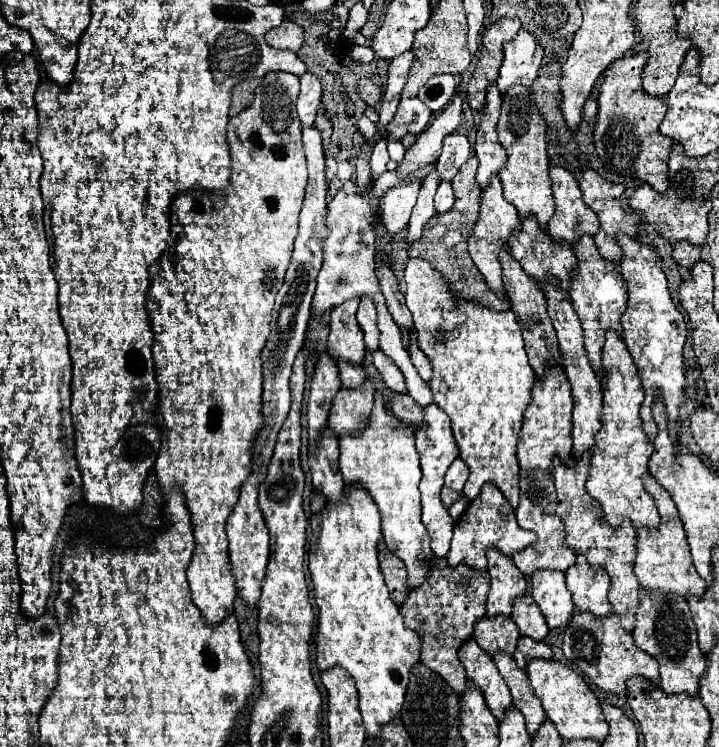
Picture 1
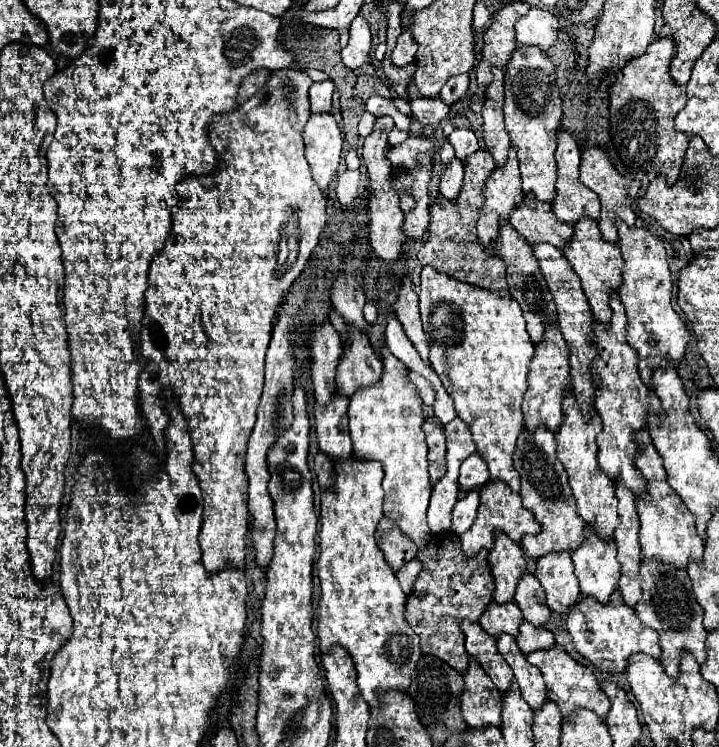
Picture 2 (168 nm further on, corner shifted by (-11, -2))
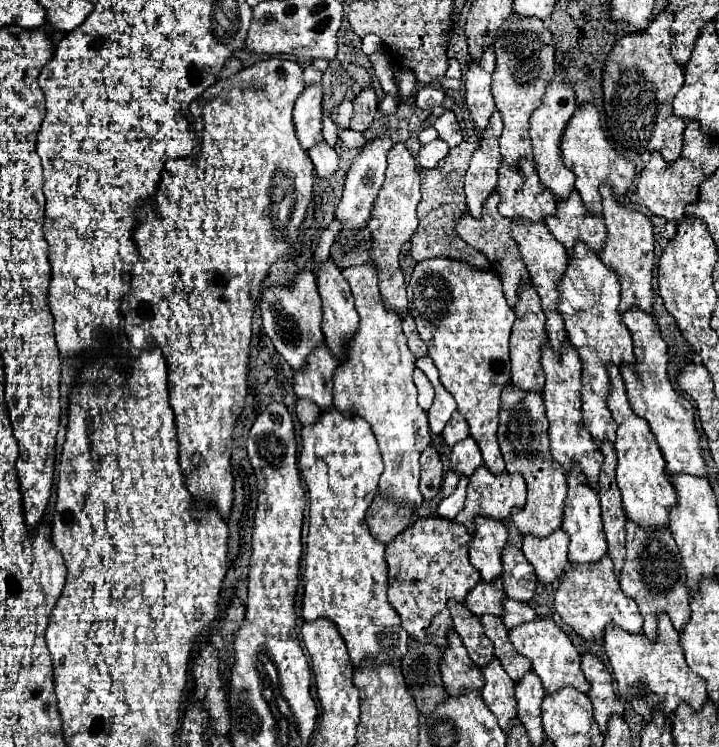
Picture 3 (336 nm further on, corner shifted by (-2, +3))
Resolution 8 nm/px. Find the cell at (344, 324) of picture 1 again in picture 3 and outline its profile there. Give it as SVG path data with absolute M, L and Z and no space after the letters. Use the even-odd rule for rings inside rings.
M380 133L376 135L374 139L368 141L368 145L364 145L360 149L360 153L356 155L354 163L350 165L348 173L346 173L346 185L344 185L344 195L342 195L342 201L336 209L336 217L344 223L344 229L340 231L340 235L336 237L336 241L342 241L348 245L346 239L350 239L354 235L354 229L356 227L364 227L370 219L370 211L372 211L372 205L374 205L374 199L380 191L380 185L384 181L384 171L386 171L386 153L388 149L392 147L392 141L390 141L390 135L388 133Z

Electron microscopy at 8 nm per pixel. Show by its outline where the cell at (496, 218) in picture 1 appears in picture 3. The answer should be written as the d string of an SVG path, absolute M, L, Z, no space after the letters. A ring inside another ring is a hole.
M496 111L490 117L488 127L480 135L480 147L474 151L468 173L464 177L466 203L468 203L468 211L474 217L482 215L482 201L498 185L498 163L502 157L500 149L498 149L500 133L502 133L502 117Z

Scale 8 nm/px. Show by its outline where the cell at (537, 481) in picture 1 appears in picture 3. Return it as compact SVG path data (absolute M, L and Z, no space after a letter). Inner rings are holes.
M512 381L504 385L500 395L500 425L498 425L498 443L510 473L522 473L528 485L528 497L524 509L514 509L512 521L522 535L546 537L552 531L560 529L564 501L568 493L566 473L562 465L550 455L548 449L548 419L544 413L544 399L538 391L522 393L514 387Z

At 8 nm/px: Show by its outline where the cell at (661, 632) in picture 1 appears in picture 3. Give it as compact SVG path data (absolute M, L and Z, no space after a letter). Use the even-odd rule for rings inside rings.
M628 519L626 523L626 561L620 573L620 587L622 591L636 601L640 607L640 615L644 619L644 631L654 635L658 623L658 611L666 611L672 619L676 631L690 619L690 605L688 605L688 587L686 587L686 573L682 567L680 551L672 539L670 529L638 529L634 521Z

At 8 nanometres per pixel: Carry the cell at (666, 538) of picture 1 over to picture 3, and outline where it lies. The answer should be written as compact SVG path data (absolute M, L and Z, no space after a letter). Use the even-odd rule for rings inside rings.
M610 365L610 397L606 399L610 405L610 413L614 417L614 421L618 423L618 431L616 431L616 453L618 453L618 467L616 467L616 481L622 493L622 507L626 511L626 515L638 523L640 527L646 525L656 525L656 527L664 527L668 525L668 517L670 517L670 509L676 503L676 489L672 487L670 479L666 477L666 465L662 461L662 453L658 449L658 443L654 441L654 435L650 433L650 427L644 419L640 419L630 403L628 403L628 395L626 395L626 387L622 383L620 371L618 367Z

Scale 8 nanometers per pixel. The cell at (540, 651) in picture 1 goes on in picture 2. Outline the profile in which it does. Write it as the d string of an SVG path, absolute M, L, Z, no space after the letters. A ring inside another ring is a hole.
M523 622L519 626L519 638L517 638L519 650L527 656L535 650L549 650L555 646L555 636L547 628L535 628L529 622Z

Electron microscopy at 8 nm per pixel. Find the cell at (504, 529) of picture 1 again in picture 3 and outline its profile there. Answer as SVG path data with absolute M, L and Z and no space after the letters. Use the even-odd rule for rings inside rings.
M484 465L480 469L476 469L470 477L468 483L468 491L466 491L466 501L462 511L456 515L456 521L460 525L464 525L468 529L468 533L474 533L474 517L484 515L484 517L492 517L492 519L506 519L510 517L512 507L522 507L526 501L526 483L524 477L520 473L492 473L490 469L486 469Z

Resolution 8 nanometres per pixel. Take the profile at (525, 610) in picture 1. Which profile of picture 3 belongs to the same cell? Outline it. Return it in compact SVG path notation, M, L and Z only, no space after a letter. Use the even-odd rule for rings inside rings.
M506 545L502 553L502 579L508 597L518 601L530 601L534 597L536 591L534 567L514 545Z

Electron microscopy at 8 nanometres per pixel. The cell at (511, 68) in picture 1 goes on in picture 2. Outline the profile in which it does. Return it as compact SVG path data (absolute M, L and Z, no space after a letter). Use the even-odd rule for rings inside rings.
M531 8L527 16L515 24L517 48L539 46L547 52L557 40L557 18L541 8Z

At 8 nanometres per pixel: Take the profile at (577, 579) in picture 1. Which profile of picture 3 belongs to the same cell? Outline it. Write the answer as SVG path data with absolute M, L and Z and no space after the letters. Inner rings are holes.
M574 465L574 469L570 469L568 473L568 497L566 497L564 517L562 517L562 529L570 535L570 553L568 553L570 563L594 563L606 555L608 545L604 541L604 531L602 531L598 491L588 485L578 465Z

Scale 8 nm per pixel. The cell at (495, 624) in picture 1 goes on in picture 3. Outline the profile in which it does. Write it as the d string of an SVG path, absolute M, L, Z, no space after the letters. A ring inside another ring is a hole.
M496 577L494 581L480 581L474 589L470 589L470 593L466 595L466 607L474 613L474 615L484 615L484 613L492 613L492 615L502 615L502 599L504 599L504 589L502 589L502 579Z

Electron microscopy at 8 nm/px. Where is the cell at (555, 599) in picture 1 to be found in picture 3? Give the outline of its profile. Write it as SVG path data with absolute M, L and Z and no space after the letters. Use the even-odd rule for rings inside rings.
M556 529L550 537L524 537L522 553L534 565L536 575L544 585L554 583L554 579L562 577L562 573L568 569L568 541L570 539L562 529Z

